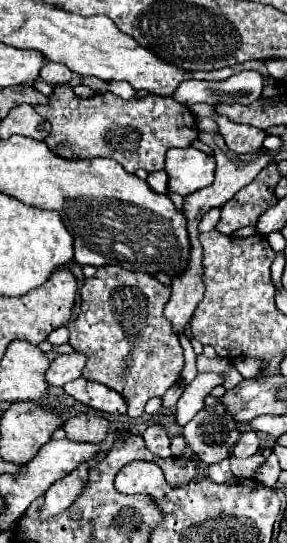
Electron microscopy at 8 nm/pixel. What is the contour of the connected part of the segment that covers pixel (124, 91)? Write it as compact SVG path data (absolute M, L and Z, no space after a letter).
M111 81L111 83L109 83L109 91L111 91L113 95L121 97L121 99L133 99L135 93L137 93L137 91L135 91L129 83L125 83L125 81Z

